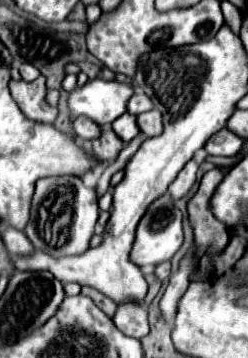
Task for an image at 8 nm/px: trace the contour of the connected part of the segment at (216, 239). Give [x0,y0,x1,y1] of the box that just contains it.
[187,168,229,262]

